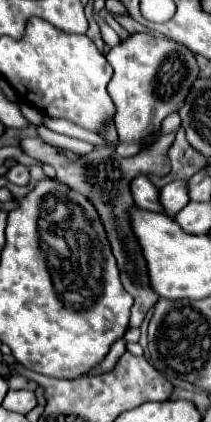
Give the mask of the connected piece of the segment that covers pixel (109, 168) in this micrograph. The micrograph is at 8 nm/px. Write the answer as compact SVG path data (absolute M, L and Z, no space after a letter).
M175 133L163 135L159 141L155 141L155 145L151 145L151 147L139 151L135 157L127 157L127 159L115 155L115 149L97 147L93 153L81 155L81 159L75 161L75 163L69 163L67 159L57 155L55 149L49 143L45 143L43 139L39 139L39 137L21 141L21 149L29 157L49 163L57 171L59 181L67 183L69 187L73 187L79 193L83 193L85 197L89 197L89 201L97 207L97 211L99 211L99 215L103 219L103 225L107 229L107 237L109 237L113 255L117 259L117 265L119 265L119 271L121 271L121 283L127 289L127 293L131 293L131 297L135 301L133 307L131 307L131 323L129 323L131 329L135 329L135 327L139 327L143 323L147 311L157 303L157 297L149 287L145 259L141 255L141 249L139 249L137 239L135 239L135 235L131 231L131 225L129 225L127 209L133 205L133 197L131 197L131 191L129 191L129 181L133 177L137 177L137 175L147 175L147 173L153 173L153 175L159 175L159 177L167 175L169 173L167 149L171 147L173 139L175 139Z

